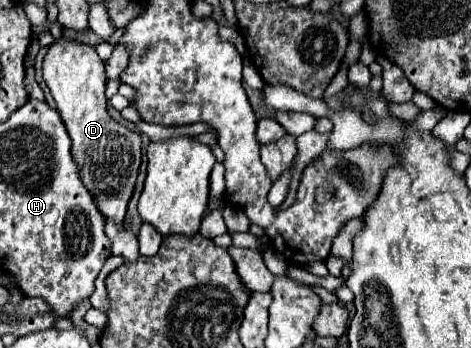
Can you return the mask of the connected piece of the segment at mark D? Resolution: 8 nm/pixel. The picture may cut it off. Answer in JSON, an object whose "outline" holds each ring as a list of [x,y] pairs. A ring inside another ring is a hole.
{"outline":[[[60,37],[50,45],[42,69],[44,81],[72,139],[72,157],[80,167],[84,185],[94,195],[102,215],[106,219],[122,223],[126,215],[126,205],[134,191],[142,157],[142,143],[136,131],[128,131],[124,125],[116,123],[106,111],[106,75],[96,47],[76,39]]]}

